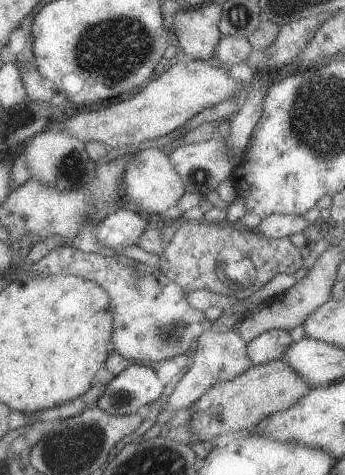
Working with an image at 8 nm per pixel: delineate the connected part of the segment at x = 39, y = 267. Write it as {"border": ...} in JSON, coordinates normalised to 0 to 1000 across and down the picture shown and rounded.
{"border":[[[203,518],[151,524],[107,554],[49,556],[64,568],[116,573],[128,581],[214,579],[293,598],[322,623],[333,657],[325,731],[365,756],[397,764],[461,768],[522,745],[557,745],[577,712],[603,697],[658,701],[681,695],[716,655],[646,659],[623,676],[545,632],[545,617],[461,560],[438,562],[359,537],[299,539],[252,533]]]}

